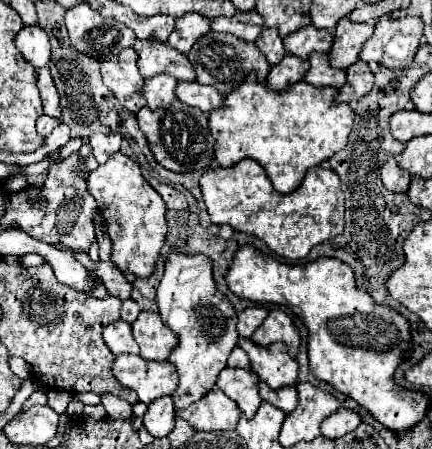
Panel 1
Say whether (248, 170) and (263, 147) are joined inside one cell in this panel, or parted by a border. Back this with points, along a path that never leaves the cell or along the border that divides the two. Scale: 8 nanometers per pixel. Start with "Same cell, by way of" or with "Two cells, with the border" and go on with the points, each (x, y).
Two cells, with the border (221, 167), (232, 167), (243, 159), (254, 159), (265, 170), (275, 191), (287, 194), (292, 193), (301, 186), (307, 171), (311, 167), (321, 166)

